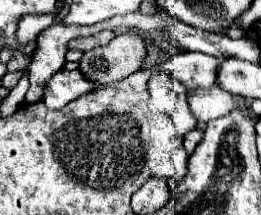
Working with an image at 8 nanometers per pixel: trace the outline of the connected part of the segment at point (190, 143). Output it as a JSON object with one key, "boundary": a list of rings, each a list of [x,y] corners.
{"boundary":[[[198,130],[188,132],[188,134],[184,136],[183,140],[183,146],[186,148],[186,152],[188,152],[188,154],[192,154],[200,140],[202,140],[202,132],[198,132]]]}

